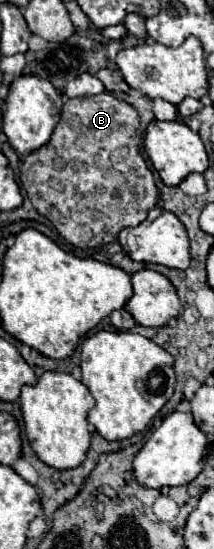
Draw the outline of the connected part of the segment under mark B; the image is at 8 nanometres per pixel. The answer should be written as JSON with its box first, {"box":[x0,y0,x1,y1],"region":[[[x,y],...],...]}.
{"box":[20,92,160,248],"region":[[[102,92],[96,96],[80,96],[66,100],[62,118],[56,124],[50,142],[22,158],[20,182],[28,192],[32,206],[46,216],[66,242],[78,248],[94,248],[110,244],[118,238],[122,228],[138,226],[146,220],[150,208],[158,204],[160,192],[154,182],[154,174],[140,154],[140,116],[134,106],[116,96]]]}

